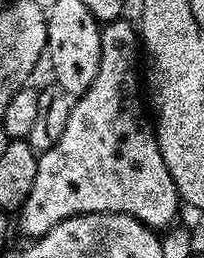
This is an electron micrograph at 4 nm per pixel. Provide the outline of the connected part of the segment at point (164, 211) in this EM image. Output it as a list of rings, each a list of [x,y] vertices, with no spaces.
[[[121,17],[112,23],[103,24],[100,33],[100,60],[98,61],[98,77],[94,77],[90,89],[82,93],[73,102],[70,117],[66,121],[66,130],[62,133],[58,145],[54,149],[39,152],[36,164],[38,173],[34,173],[34,185],[30,189],[30,197],[21,205],[18,212],[18,231],[28,235],[29,240],[40,239],[54,225],[66,221],[75,215],[99,215],[101,211],[133,215],[147,227],[168,229],[177,221],[176,214],[182,208],[182,200],[174,181],[170,177],[170,169],[166,169],[166,161],[160,152],[156,140],[156,128],[153,120],[144,116],[146,103],[140,100],[142,91],[142,67],[136,64],[138,55],[138,31],[135,26]]]

